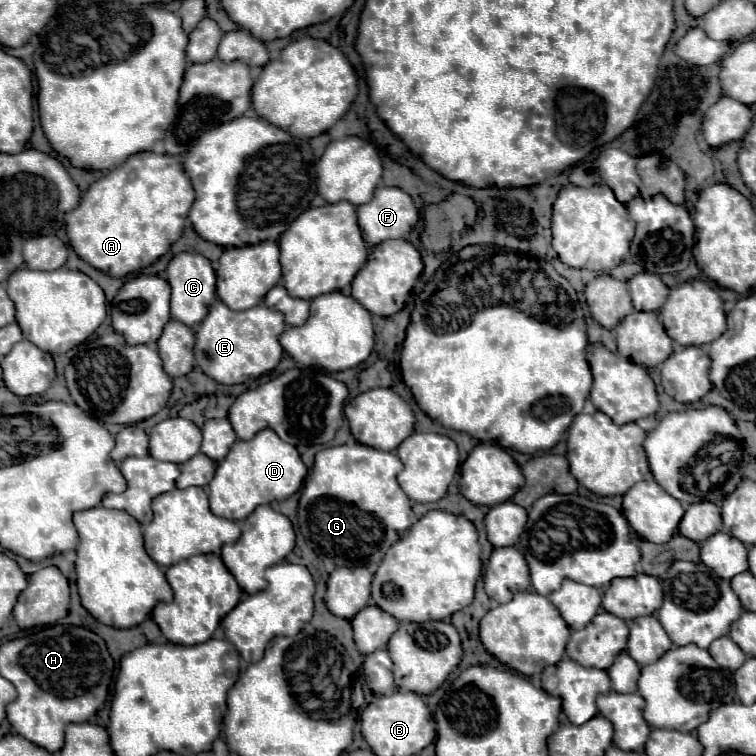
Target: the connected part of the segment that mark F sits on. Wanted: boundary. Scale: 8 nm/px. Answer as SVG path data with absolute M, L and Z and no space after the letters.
M378 187L372 201L356 207L358 225L368 245L406 237L418 223L412 197L398 187Z

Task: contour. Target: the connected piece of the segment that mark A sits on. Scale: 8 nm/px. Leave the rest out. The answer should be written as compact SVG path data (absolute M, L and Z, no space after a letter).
M136 153L82 195L80 205L64 217L68 244L80 259L112 275L126 277L162 257L180 239L196 193L182 163L172 155Z

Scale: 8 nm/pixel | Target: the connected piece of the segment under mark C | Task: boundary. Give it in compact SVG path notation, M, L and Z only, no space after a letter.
M188 251L178 253L168 263L166 279L172 287L172 303L170 303L172 317L182 321L188 327L198 325L206 317L208 307L216 297L216 273L214 273L210 261L200 253L188 253Z

